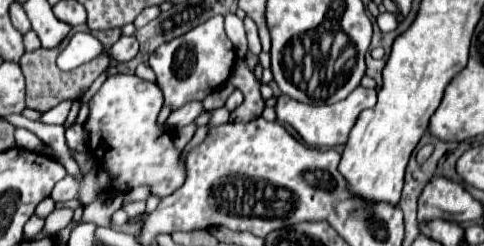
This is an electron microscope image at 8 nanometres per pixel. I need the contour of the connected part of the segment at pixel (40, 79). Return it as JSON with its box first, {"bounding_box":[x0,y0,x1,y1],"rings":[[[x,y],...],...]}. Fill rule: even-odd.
{"bounding_box":[20,28,120,112],"rings":[[[120,28],[104,30],[104,32],[92,32],[92,34],[102,42],[104,52],[102,52],[98,58],[94,58],[94,60],[90,60],[90,62],[78,66],[76,70],[70,70],[70,72],[62,72],[62,70],[56,66],[56,56],[64,50],[66,40],[64,40],[60,46],[50,48],[50,50],[41,47],[38,48],[38,50],[34,50],[34,52],[24,52],[22,62],[20,62],[20,68],[22,68],[22,74],[24,74],[26,83],[26,108],[46,112],[46,110],[54,108],[56,104],[60,104],[60,102],[64,102],[64,100],[74,100],[74,98],[80,98],[80,96],[84,96],[84,94],[88,92],[88,88],[92,86],[92,82],[94,82],[94,80],[102,74],[102,70],[110,64],[110,58],[106,56],[106,50],[120,38]]]}

